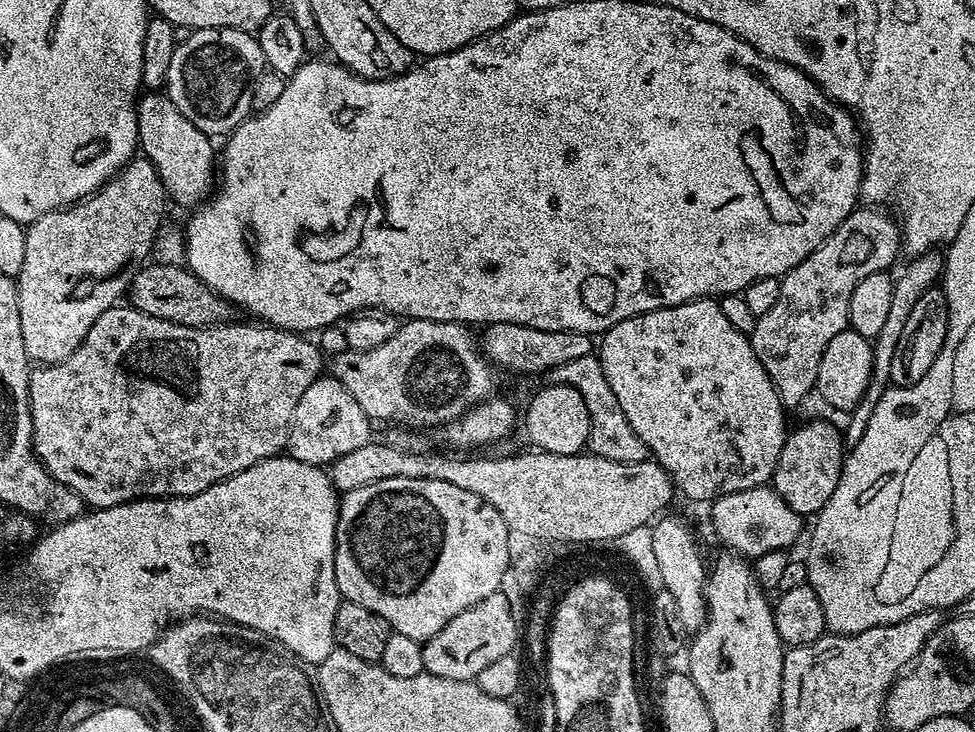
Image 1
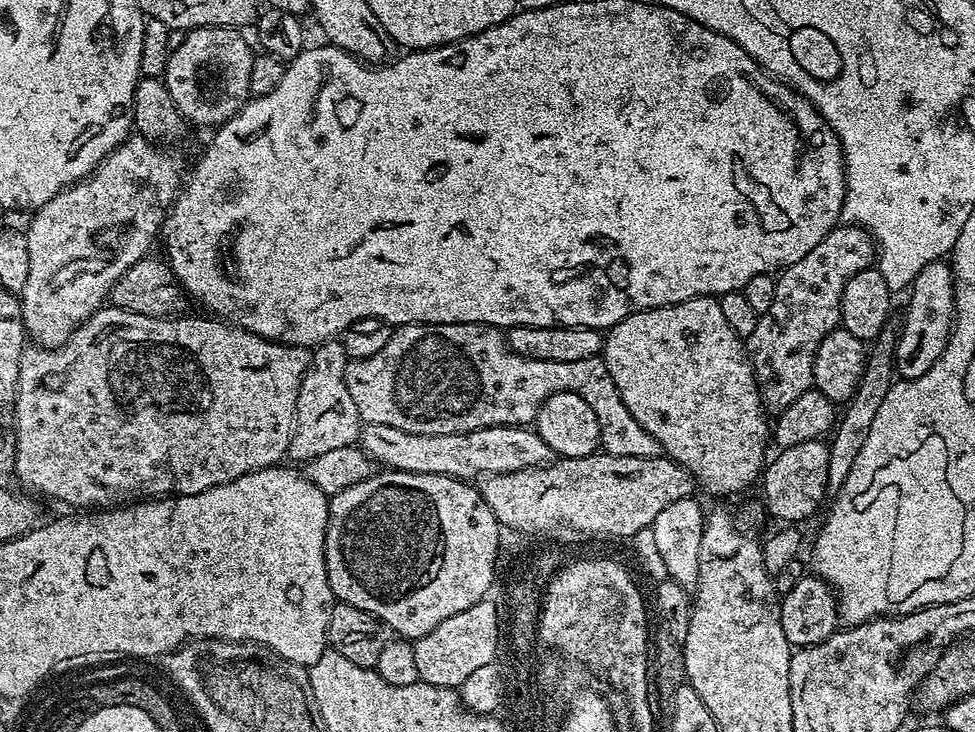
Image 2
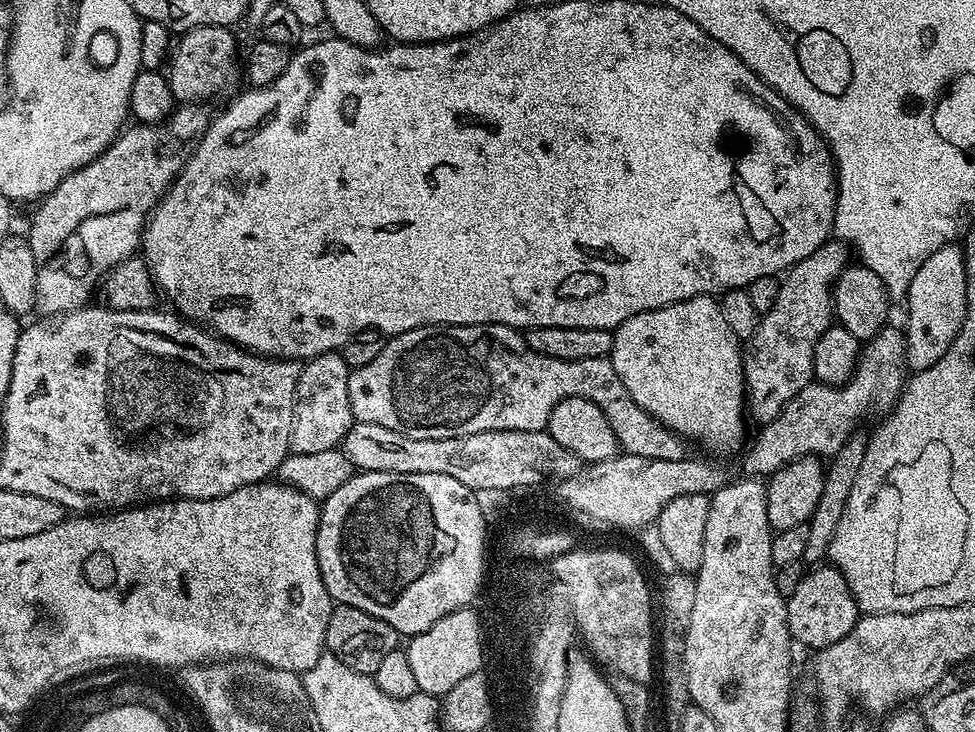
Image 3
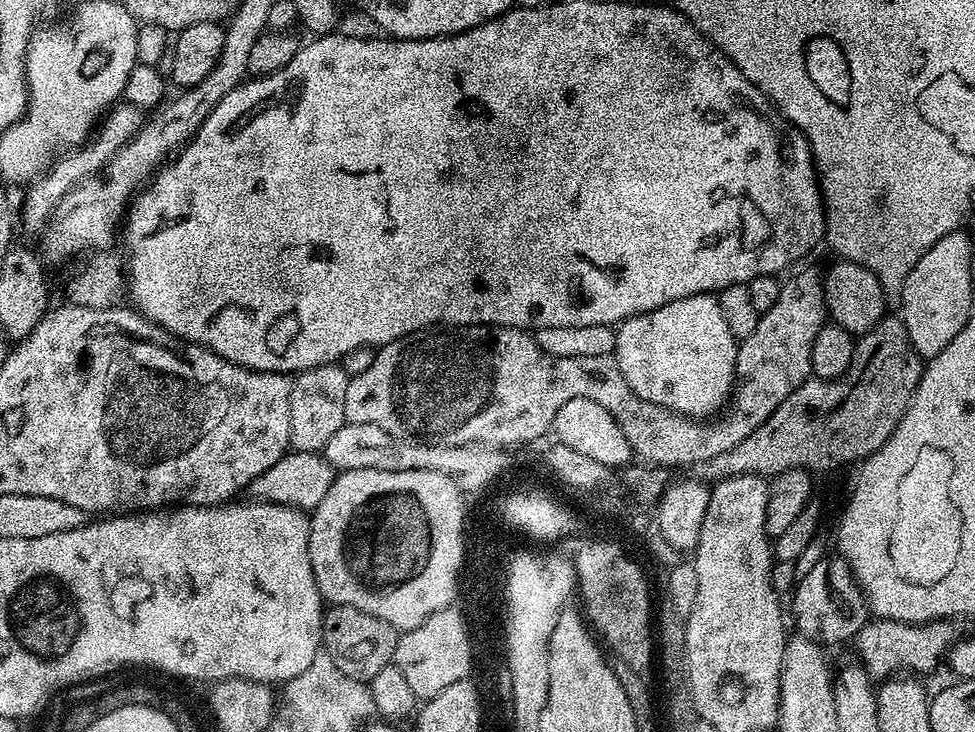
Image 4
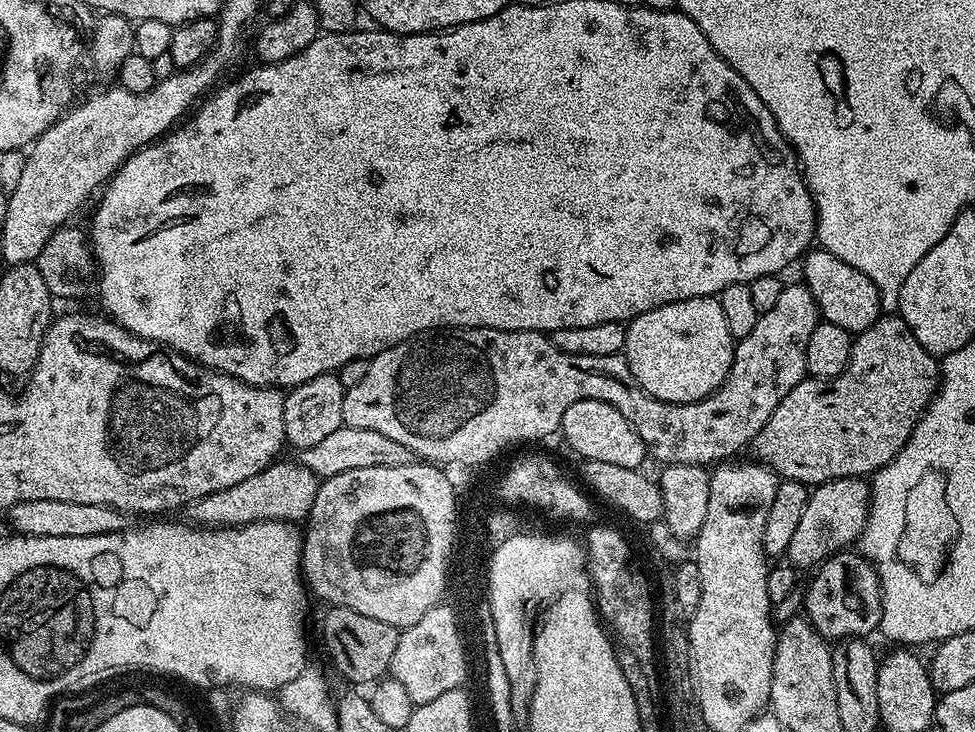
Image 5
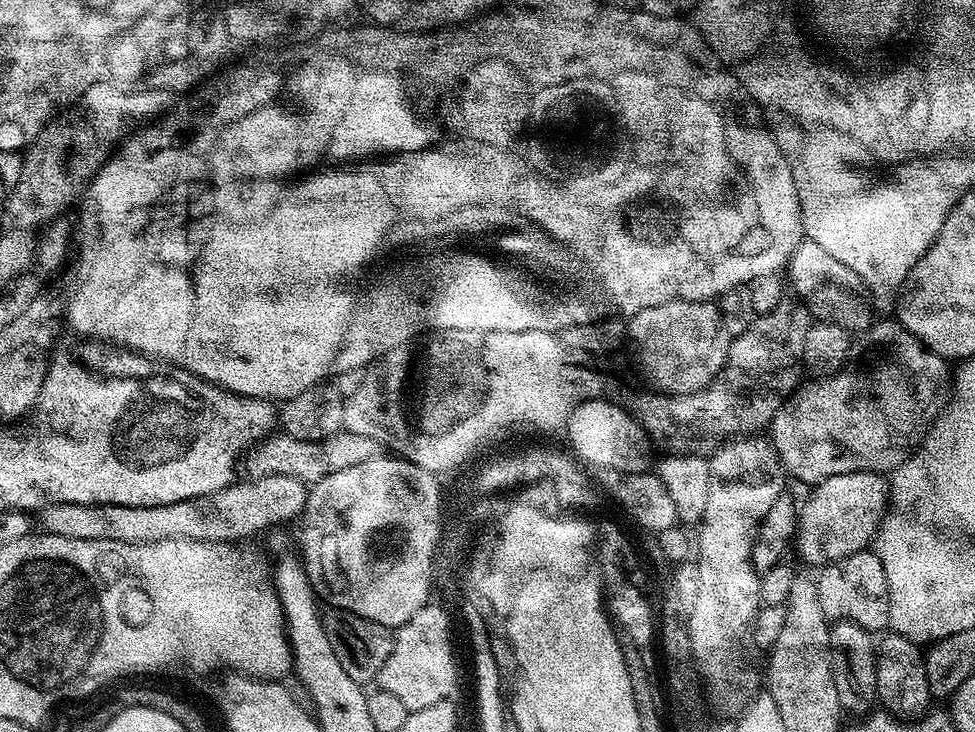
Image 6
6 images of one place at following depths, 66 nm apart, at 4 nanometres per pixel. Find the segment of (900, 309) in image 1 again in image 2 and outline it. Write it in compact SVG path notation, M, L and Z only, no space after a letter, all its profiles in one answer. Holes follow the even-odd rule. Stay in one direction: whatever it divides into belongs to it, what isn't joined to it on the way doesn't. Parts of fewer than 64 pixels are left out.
M895 327L883 328L876 337L864 361L864 373L858 382L858 390L847 401L846 407L838 416L838 423L834 428L836 438L829 445L830 463L827 475L828 489L831 493L840 491L842 483L846 480L862 445L870 435L870 426L874 422L874 414L878 414L878 406L882 406L882 398L890 391L896 376L896 341L898 332Z

